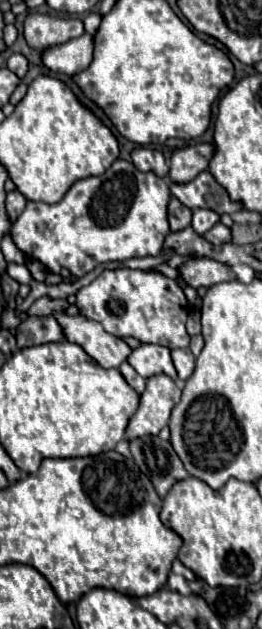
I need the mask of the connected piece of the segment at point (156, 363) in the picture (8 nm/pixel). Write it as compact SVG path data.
M141 344L133 354L127 358L127 362L143 376L151 378L155 374L167 374L169 378L177 380L175 366L171 362L171 350L159 344Z

